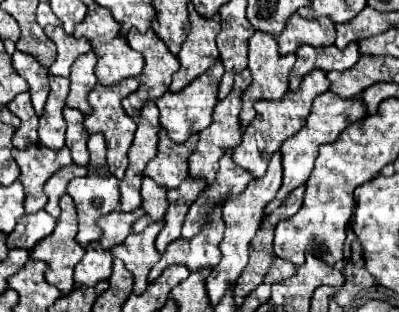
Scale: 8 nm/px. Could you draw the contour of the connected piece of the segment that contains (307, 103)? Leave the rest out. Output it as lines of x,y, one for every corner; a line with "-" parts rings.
313,69
309,71
299,89
297,91
287,91
281,99
277,101
257,101
255,103
255,111
257,111
257,117
249,123
249,127
243,131
243,141
233,149
233,161
241,167
245,167
247,171
253,173
253,177
261,177
265,175
267,171
267,163
271,159
271,155
283,145
283,141
297,133
303,125
305,125
305,119
311,111
311,103
317,95
325,93
329,89
329,79
327,79
327,73
321,71
321,69

